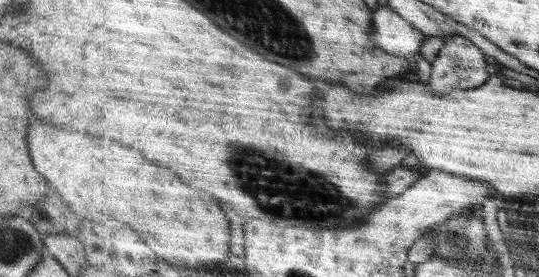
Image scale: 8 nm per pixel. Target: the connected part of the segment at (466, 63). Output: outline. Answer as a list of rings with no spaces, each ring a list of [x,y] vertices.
[[[464,35],[445,36],[445,47],[440,57],[432,62],[433,79],[430,83],[439,93],[453,93],[462,89],[478,88],[493,77],[489,73],[486,53]]]

